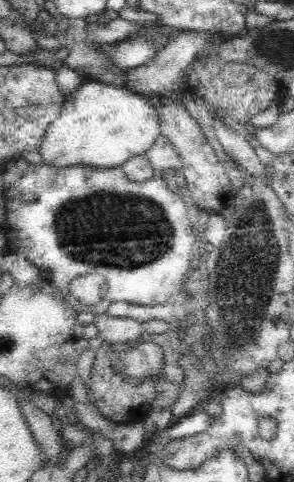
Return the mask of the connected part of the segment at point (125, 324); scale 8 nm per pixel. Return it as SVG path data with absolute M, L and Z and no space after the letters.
M105 313L97 315L94 324L97 326L98 336L108 344L129 344L143 334L141 323L133 318L118 318Z

